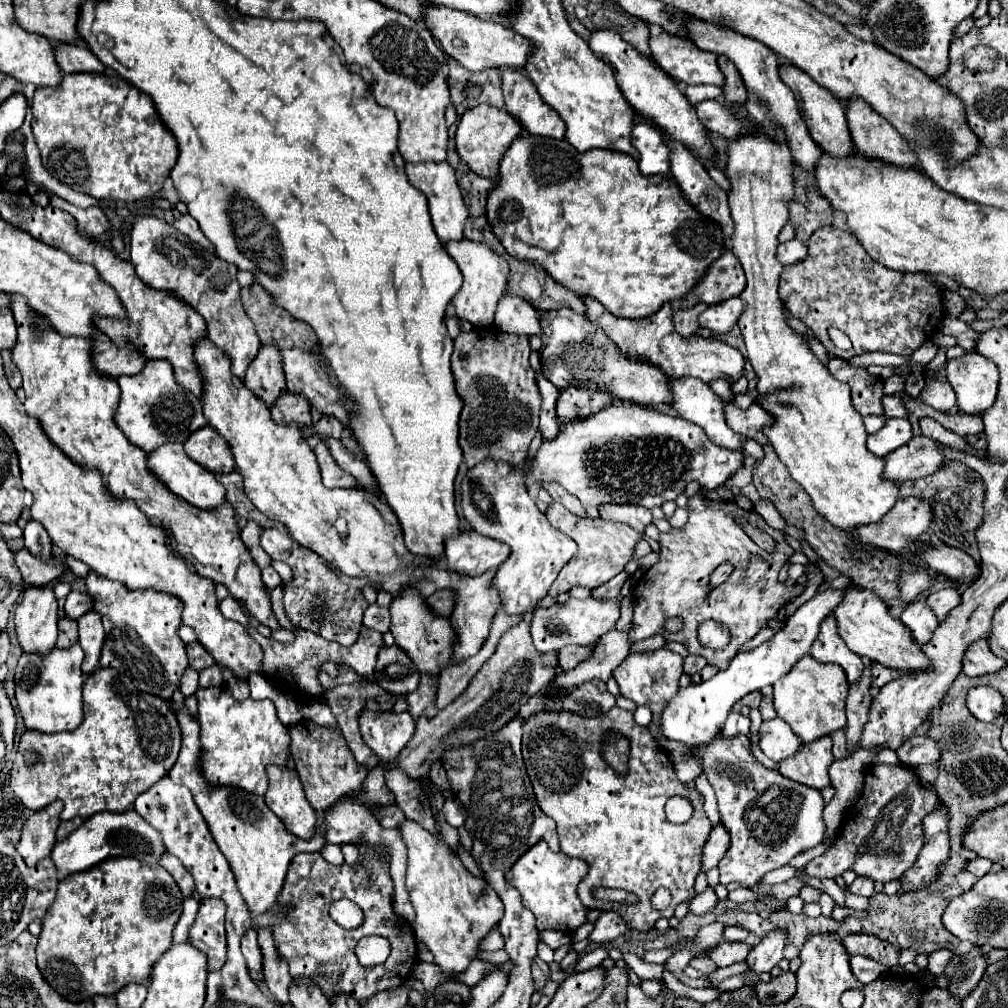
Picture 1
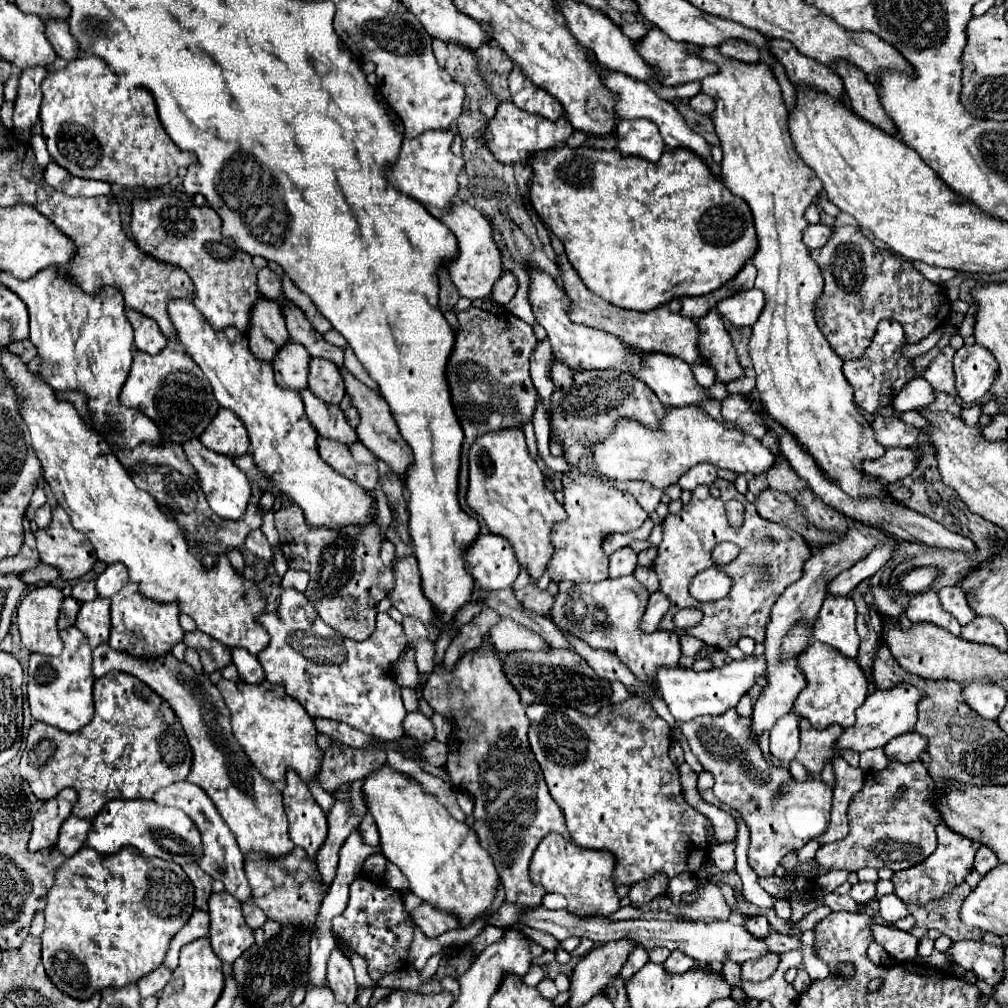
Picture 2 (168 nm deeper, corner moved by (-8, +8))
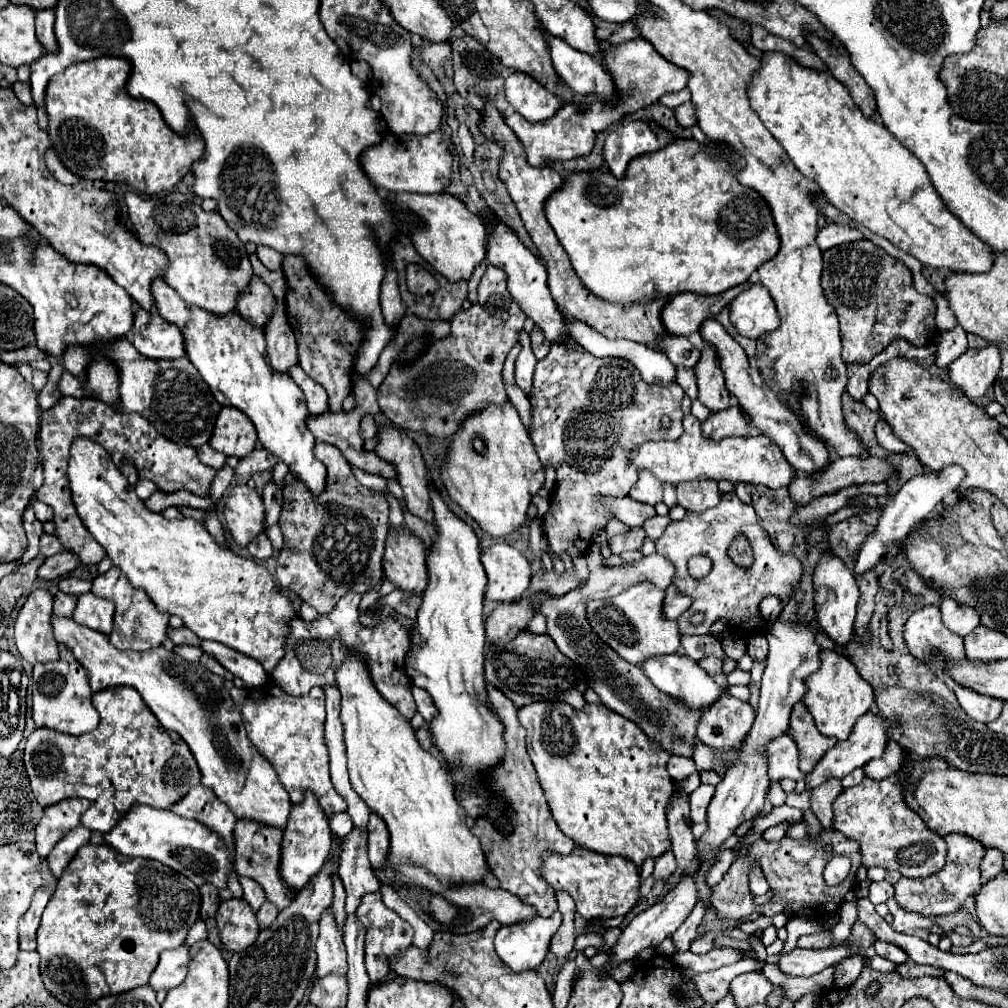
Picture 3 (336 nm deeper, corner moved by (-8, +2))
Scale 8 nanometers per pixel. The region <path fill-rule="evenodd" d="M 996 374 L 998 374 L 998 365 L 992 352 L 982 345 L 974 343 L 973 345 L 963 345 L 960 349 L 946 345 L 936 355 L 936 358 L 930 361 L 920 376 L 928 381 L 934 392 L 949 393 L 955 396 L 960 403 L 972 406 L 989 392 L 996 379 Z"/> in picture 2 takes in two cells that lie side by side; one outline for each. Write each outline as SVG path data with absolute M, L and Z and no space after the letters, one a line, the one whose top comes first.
M974 343L956 350L953 370L956 399L972 406L992 388L998 374L998 365L989 349Z
M946 345L920 375L928 381L934 392L940 391L957 396L953 370L953 357L956 350L951 345Z

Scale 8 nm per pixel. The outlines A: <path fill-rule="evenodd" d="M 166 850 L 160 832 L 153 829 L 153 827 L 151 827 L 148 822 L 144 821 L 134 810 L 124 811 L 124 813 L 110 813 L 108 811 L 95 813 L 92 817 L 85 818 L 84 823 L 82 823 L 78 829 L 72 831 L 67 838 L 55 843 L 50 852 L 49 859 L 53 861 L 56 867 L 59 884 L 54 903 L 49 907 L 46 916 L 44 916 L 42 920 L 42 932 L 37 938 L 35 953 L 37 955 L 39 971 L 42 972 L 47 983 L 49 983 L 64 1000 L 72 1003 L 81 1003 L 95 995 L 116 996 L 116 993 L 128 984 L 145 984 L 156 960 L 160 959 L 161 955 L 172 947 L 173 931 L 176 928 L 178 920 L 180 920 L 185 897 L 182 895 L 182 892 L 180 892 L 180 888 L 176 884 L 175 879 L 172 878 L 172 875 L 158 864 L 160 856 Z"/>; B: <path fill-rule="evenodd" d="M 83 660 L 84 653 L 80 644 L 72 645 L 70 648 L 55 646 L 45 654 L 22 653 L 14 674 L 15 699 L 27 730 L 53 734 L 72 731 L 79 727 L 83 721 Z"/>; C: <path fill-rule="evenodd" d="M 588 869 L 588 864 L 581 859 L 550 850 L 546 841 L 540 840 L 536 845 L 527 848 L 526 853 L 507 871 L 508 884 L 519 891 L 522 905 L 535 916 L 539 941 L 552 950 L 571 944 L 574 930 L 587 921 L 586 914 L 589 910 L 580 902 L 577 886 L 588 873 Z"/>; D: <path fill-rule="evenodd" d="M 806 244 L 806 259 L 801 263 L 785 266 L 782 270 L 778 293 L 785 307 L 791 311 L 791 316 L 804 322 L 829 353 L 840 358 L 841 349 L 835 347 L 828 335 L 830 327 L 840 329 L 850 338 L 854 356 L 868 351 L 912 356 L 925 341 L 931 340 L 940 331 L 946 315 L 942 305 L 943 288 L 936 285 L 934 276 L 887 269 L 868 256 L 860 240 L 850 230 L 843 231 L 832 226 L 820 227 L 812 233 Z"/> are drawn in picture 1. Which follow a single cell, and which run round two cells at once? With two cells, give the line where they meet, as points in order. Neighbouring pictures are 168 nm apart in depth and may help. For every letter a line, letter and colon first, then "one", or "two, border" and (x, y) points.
A: two, border (157, 864), (146, 864), (135, 856), (110, 856), (83, 871), (72, 873), (59, 881)
B: one
C: two, border (539, 932), (544, 929), (550, 929), (571, 934)
D: one

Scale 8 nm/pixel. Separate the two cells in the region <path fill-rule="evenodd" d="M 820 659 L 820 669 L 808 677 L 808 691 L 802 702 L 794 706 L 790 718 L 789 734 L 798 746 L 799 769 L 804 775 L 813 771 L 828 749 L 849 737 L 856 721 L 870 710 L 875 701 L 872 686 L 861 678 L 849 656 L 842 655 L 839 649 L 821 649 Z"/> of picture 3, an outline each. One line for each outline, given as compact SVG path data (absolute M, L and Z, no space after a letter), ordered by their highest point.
M821 649L820 659L820 669L807 679L808 691L802 702L812 714L821 735L844 741L849 737L856 721L870 710L870 705L875 701L874 690L861 678L849 656L842 655L839 649Z
M798 702L792 709L790 730L789 734L796 741L799 750L799 769L804 775L812 772L824 753L839 743L835 737L820 734L812 714L803 702Z

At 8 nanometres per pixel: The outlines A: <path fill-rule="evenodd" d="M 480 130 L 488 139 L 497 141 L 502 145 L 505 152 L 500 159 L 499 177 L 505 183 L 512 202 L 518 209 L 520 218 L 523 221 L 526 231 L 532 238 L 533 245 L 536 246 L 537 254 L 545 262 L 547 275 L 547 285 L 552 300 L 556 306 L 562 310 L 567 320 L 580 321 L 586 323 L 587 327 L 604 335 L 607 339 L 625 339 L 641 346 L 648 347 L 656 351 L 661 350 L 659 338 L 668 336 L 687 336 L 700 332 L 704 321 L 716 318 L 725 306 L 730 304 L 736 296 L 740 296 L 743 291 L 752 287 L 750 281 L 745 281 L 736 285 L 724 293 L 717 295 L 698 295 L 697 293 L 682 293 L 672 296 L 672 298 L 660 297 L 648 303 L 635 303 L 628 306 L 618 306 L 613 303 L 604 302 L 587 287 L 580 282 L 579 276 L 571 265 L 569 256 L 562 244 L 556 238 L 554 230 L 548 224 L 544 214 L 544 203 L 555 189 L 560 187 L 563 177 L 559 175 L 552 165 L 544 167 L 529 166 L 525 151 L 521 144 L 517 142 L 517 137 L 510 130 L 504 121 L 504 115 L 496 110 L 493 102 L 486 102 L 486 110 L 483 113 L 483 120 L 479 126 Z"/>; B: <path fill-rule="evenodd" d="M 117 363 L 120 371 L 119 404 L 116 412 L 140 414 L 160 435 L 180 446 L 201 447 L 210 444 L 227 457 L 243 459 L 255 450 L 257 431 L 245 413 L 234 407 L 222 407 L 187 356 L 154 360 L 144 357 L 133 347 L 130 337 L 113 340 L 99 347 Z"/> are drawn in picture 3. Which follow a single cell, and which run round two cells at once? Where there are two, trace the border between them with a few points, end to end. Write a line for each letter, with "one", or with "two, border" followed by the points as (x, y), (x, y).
A: two, border (669, 298), (661, 311), (660, 319), (670, 334)
B: two, border (223, 408), (215, 418), (213, 430), (207, 441), (208, 443)

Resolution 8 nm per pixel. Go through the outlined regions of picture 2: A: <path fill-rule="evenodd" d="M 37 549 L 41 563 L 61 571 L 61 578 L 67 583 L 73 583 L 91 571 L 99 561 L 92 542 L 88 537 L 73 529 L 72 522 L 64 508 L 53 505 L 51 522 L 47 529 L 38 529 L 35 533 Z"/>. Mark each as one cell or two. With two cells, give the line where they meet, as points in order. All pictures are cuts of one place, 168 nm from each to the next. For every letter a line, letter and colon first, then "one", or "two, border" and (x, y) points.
A: one

